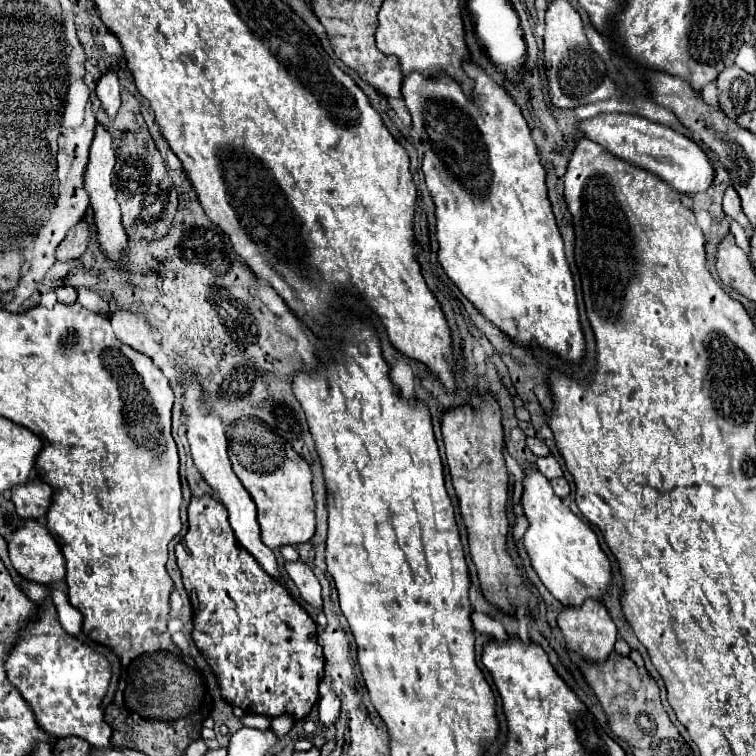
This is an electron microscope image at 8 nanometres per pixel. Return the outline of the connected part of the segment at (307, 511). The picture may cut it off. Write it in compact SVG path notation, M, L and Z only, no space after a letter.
M287 448L287 460L275 468L275 472L247 472L235 456L229 456L233 472L247 488L257 504L257 520L261 526L261 538L269 548L279 548L283 544L301 544L315 534L315 504L311 490L311 470L309 464L293 450Z

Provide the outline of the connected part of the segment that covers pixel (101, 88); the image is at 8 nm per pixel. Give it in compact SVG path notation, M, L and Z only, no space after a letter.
M107 72L101 76L101 80L97 82L97 90L95 90L97 98L101 100L101 106L107 114L109 120L115 120L117 112L119 112L119 104L121 104L121 88L119 88L119 80L115 72Z

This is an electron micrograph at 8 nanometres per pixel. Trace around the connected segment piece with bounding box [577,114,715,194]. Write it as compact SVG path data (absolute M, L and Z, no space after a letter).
M599 114L589 120L581 120L577 130L591 138L593 142L607 148L617 158L623 158L639 168L645 168L665 182L669 182L675 190L683 194L697 194L711 188L715 180L715 168L709 156L687 136L675 132L663 124L655 124L637 114Z

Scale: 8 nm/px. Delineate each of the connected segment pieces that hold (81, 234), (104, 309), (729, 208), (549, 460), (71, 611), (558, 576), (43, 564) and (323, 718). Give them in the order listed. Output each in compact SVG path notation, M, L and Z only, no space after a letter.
M81 220L77 226L73 226L67 232L65 240L57 246L57 252L55 252L57 262L69 262L69 260L81 258L87 244L89 244L89 226L87 226L87 222Z
M77 286L75 289L78 295L77 300L82 306L102 317L110 317L108 303L106 303L99 294L83 286Z
M729 186L729 188L725 190L725 196L723 196L723 210L725 210L725 214L727 214L729 218L737 220L737 222L747 230L749 220L747 220L747 216L745 216L743 210L741 210L741 200L739 200L739 194L735 192L733 186Z
M545 456L545 458L537 458L537 468L549 478L549 480L553 480L553 478L561 478L563 476L563 470L561 470L561 466L559 466L559 462L553 458L553 456Z
M47 586L51 590L51 600L57 608L57 614L59 614L59 624L63 626L63 630L71 636L79 636L83 632L83 616L77 608L73 608L69 604L69 598L65 592L53 588L53 586Z
M531 464L523 468L523 512L529 528L523 536L531 566L545 588L563 606L581 606L585 598L601 598L611 580L611 566L589 524L575 516L565 502L555 496L549 480Z
M25 520L21 528L17 528L9 540L9 558L13 562L13 568L31 582L37 584L55 584L59 580L65 578L65 558L55 542L55 538L51 536L51 532L47 530L47 526L39 520Z
M327 690L321 698L319 698L319 724L323 728L329 728L337 722L339 712L341 712L341 702L337 698L337 694L333 690Z

